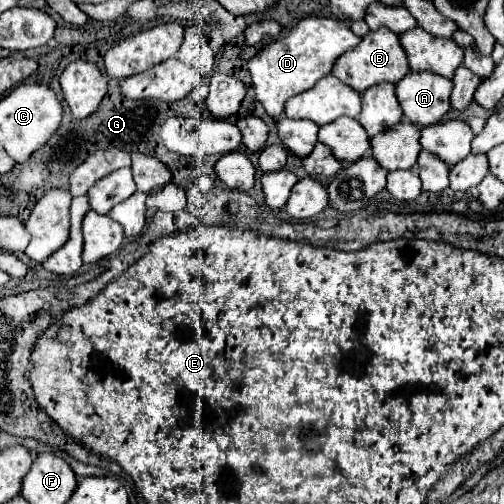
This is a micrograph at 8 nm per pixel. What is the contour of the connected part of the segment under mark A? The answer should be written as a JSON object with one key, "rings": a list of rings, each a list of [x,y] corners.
{"rings":[[[408,72],[396,84],[396,96],[404,110],[404,120],[434,126],[450,112],[452,80],[430,72]]]}

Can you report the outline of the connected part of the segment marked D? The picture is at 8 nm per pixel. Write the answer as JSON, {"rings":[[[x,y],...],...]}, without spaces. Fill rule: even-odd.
{"rings":[[[304,18],[300,20],[292,32],[288,32],[286,36],[274,40],[272,44],[264,46],[250,62],[248,62],[248,70],[250,70],[250,76],[252,76],[252,88],[256,92],[256,98],[258,102],[266,108],[266,112],[278,120],[284,116],[284,106],[290,98],[294,98],[296,94],[302,94],[306,90],[310,90],[316,82],[320,82],[324,76],[332,74],[332,68],[334,68],[334,62],[346,54],[348,50],[354,50],[358,46],[360,38],[350,30],[350,26],[342,20],[336,20],[336,18]]]}

